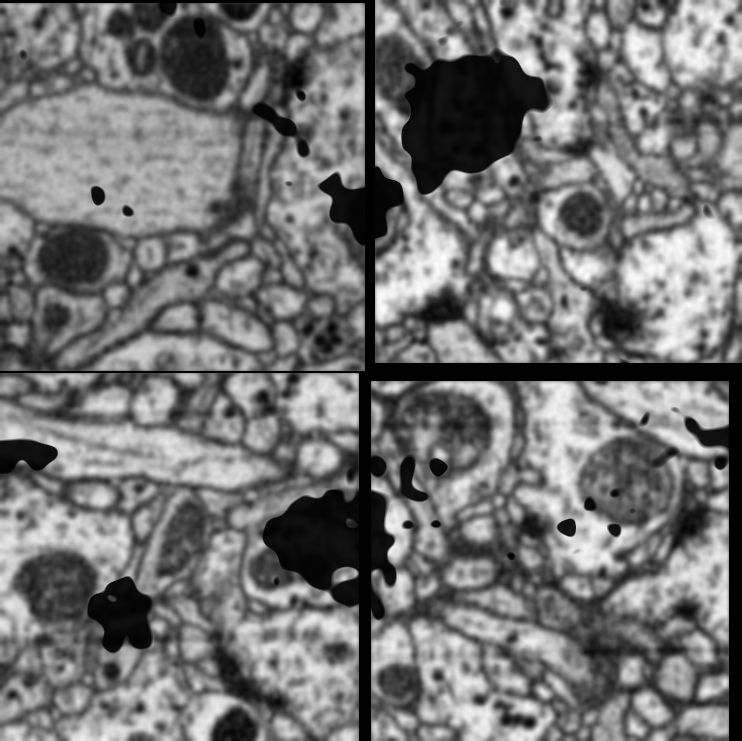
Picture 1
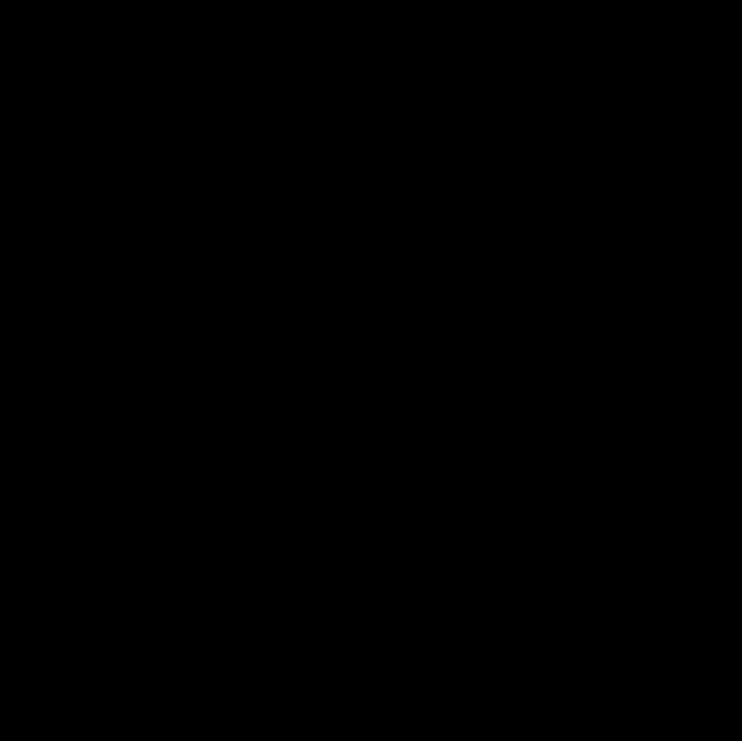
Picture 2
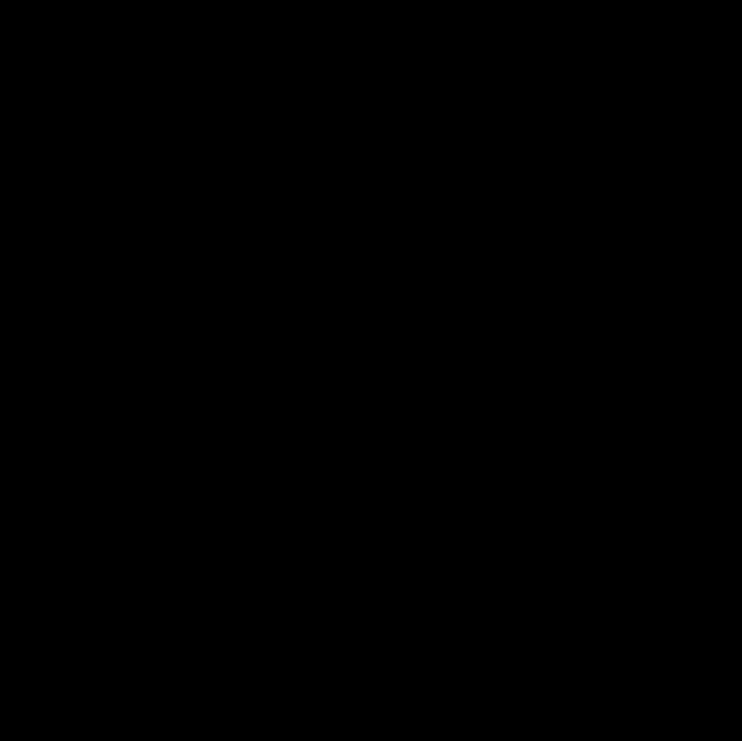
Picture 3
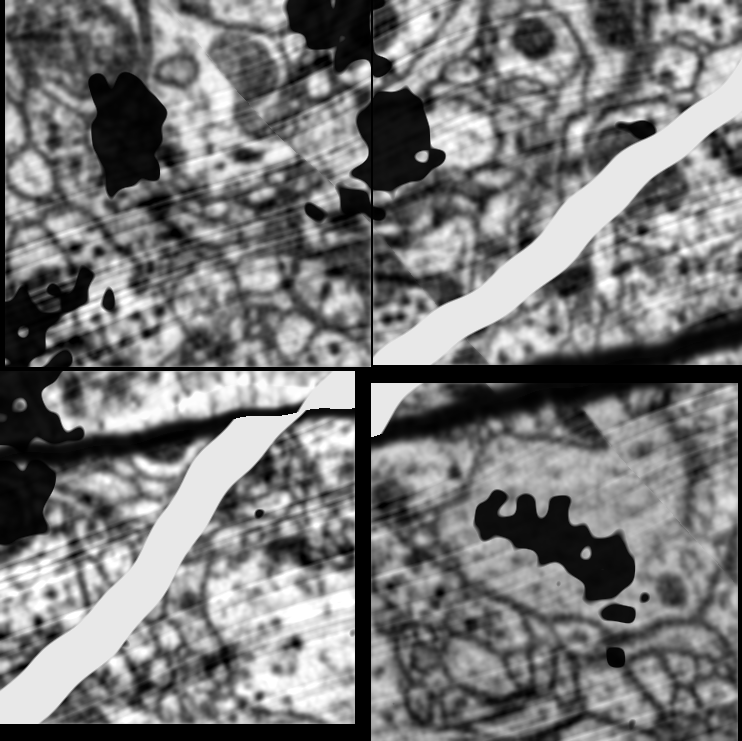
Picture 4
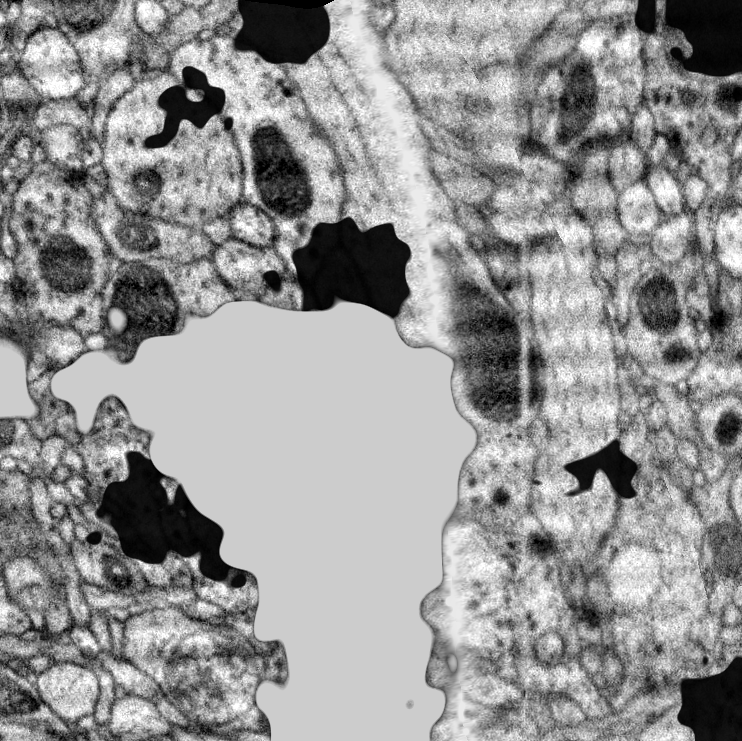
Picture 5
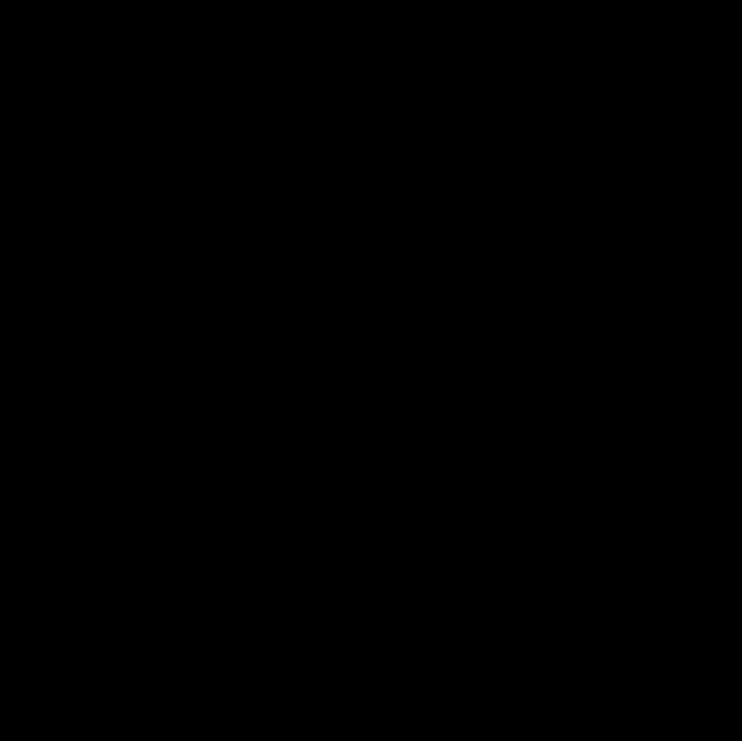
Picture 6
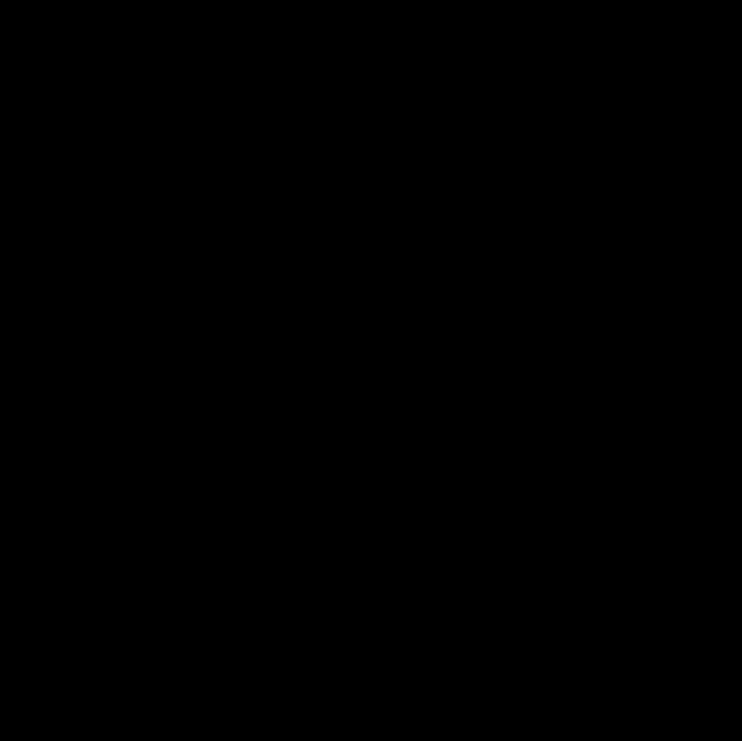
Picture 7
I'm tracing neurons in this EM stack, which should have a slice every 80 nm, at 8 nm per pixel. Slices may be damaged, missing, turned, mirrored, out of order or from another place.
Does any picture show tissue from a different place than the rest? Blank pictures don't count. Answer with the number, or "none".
5

